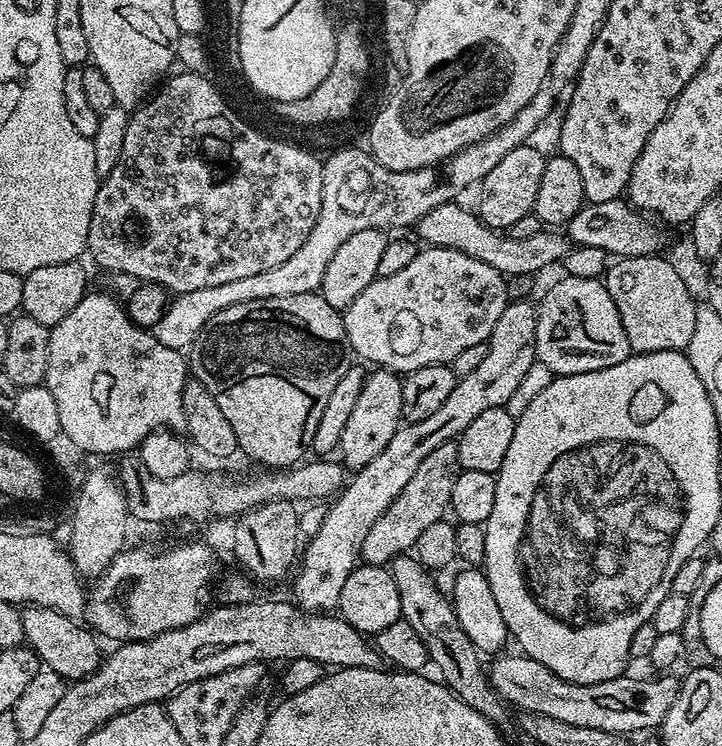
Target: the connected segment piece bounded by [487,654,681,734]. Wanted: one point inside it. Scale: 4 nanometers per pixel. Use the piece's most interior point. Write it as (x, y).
(624, 704)

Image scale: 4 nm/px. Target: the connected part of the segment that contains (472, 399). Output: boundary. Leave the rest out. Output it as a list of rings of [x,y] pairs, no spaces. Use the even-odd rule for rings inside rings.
[[[528,298],[508,303],[487,341],[486,358],[482,358],[478,370],[470,370],[470,374],[459,377],[454,390],[450,390],[450,398],[446,398],[446,402],[442,402],[440,409],[430,414],[430,418],[401,426],[394,438],[390,438],[386,450],[382,450],[374,462],[366,462],[366,466],[353,475],[356,477],[353,480],[351,477],[343,485],[339,495],[329,503],[333,504],[329,506],[324,521],[317,526],[308,549],[304,548],[299,557],[295,569],[296,581],[292,584],[292,592],[296,595],[294,600],[299,607],[309,612],[331,613],[339,605],[346,578],[350,578],[350,574],[358,567],[362,542],[366,542],[370,526],[374,526],[390,502],[402,494],[406,482],[414,478],[418,462],[422,462],[426,454],[438,450],[442,442],[456,440],[462,430],[466,430],[474,418],[478,418],[478,414],[507,405],[510,394],[514,394],[522,378],[526,378],[526,370],[537,363],[536,309],[537,305]]]

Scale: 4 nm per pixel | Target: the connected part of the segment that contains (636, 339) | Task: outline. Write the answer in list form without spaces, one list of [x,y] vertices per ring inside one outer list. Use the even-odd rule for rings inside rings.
[[[660,254],[620,258],[602,279],[614,298],[619,327],[626,330],[633,353],[687,349],[693,337],[697,303],[677,271]]]

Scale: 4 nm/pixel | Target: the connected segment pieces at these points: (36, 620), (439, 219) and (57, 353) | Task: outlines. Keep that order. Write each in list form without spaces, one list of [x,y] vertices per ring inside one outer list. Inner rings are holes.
[[[39,606],[25,607],[20,617],[24,627],[24,639],[34,649],[39,663],[47,671],[56,672],[66,682],[75,682],[86,678],[100,665],[102,651],[100,652],[99,646],[96,645],[97,637],[79,619],[53,608]]]
[[[449,202],[435,206],[424,217],[417,220],[414,225],[415,235],[425,245],[438,248],[444,247],[450,250],[461,251],[479,262],[484,262],[501,272],[505,278],[511,278],[518,274],[526,274],[535,277],[536,272],[548,268],[551,264],[559,265],[567,257],[574,247],[573,242],[560,230],[541,230],[530,234],[526,238],[514,238],[507,231],[497,230],[485,224],[475,211],[463,208],[459,202]]]
[[[89,291],[88,295],[82,298],[82,302],[78,302],[78,306],[74,306],[74,310],[70,310],[70,314],[66,314],[66,318],[62,318],[62,322],[58,322],[50,329],[50,366],[46,366],[46,378],[43,385],[50,390],[50,394],[54,394],[54,403],[58,405],[58,422],[61,433],[69,437],[74,442],[74,446],[80,448],[84,454],[90,454],[90,452],[96,456],[112,456],[115,452],[128,454],[139,449],[143,440],[152,432],[160,429],[183,429],[185,425],[182,396],[184,384],[189,378],[190,364],[185,353],[172,349],[170,346],[164,346],[147,327],[132,321],[125,311],[125,305],[115,295],[107,296],[104,292]]]

